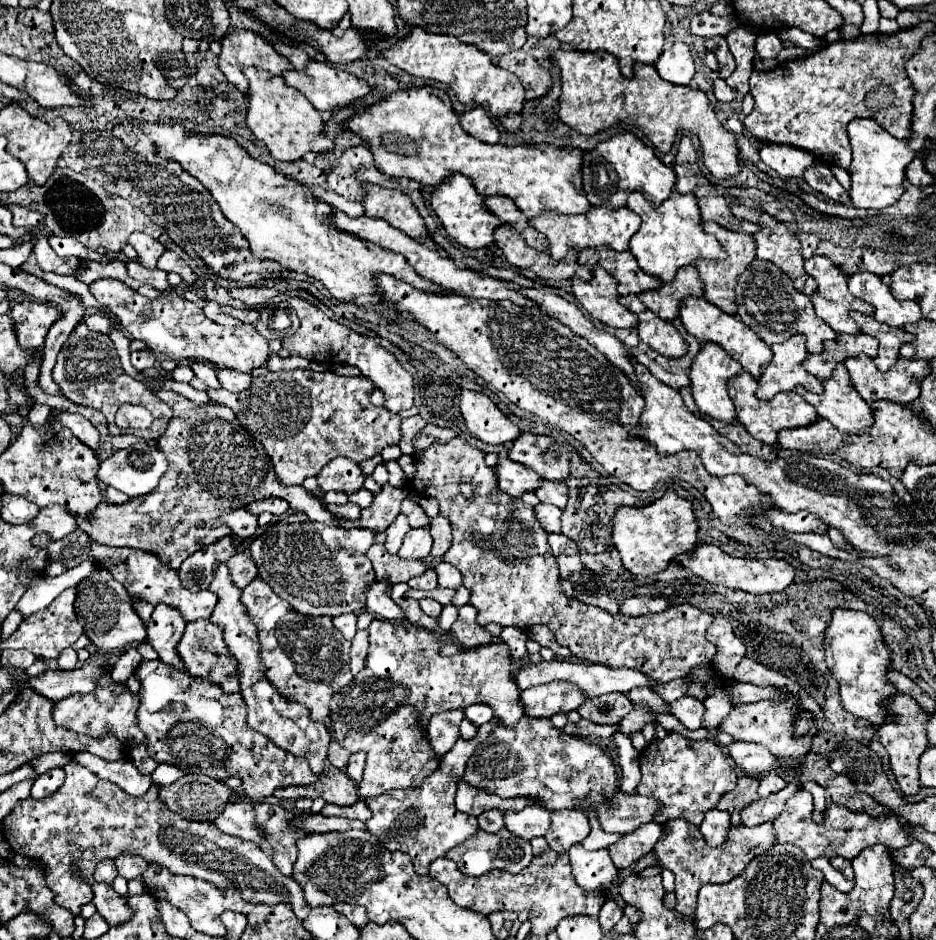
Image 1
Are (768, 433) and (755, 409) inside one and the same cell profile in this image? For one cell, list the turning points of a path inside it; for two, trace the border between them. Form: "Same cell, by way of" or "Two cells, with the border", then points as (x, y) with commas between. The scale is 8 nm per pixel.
Same cell, by way of (759, 422)

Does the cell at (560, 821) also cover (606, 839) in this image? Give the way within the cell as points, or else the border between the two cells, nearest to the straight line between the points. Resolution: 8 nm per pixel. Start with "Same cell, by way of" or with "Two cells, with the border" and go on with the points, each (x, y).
Two cells, with the border (582, 844), (582, 841), (586, 839), (591, 829), (590, 822), (588, 821), (588, 818), (586, 817), (586, 814), (583, 812), (583, 810)

